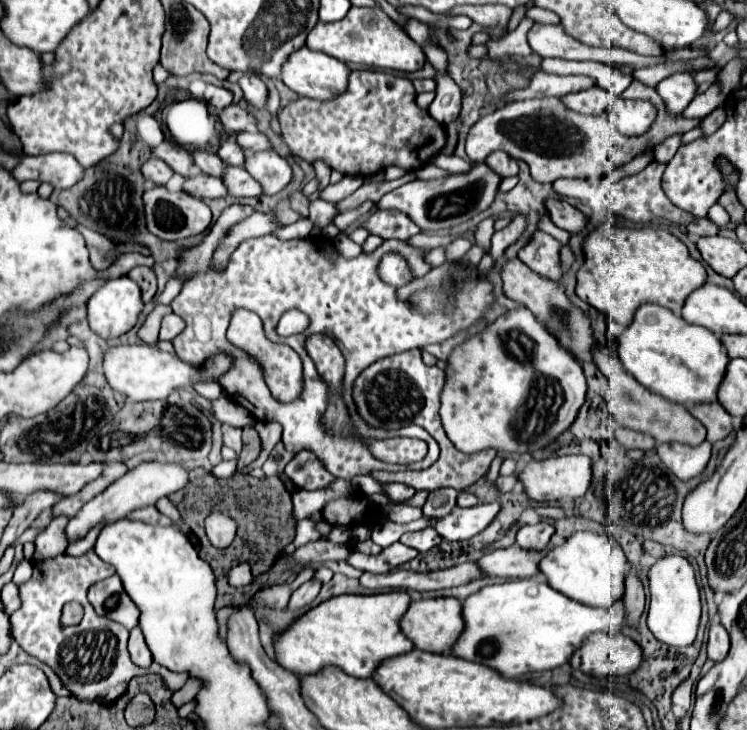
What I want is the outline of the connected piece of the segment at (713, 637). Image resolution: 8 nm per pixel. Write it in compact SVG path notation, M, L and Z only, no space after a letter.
M714 621L710 627L710 637L708 637L708 659L714 663L720 663L730 649L730 637L726 629L722 629L720 621Z

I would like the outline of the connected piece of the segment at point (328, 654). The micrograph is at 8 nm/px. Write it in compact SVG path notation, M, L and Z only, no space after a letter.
M404 591L332 597L308 609L286 629L274 633L276 661L296 675L310 675L326 665L336 665L352 677L372 677L380 661L408 653L414 647L398 625L408 603L410 597Z

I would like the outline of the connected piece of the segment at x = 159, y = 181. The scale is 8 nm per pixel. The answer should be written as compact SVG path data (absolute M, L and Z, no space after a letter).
M150 157L148 161L144 161L140 171L142 171L144 179L154 183L154 185L166 185L168 179L174 175L174 171L164 161L160 161L156 157Z

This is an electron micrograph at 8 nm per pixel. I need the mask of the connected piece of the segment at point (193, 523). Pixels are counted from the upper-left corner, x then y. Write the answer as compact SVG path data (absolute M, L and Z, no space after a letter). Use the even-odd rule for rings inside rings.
M198 467L188 473L188 485L172 493L168 499L176 505L176 509L180 509L180 515L184 517L184 521L188 521L192 533L200 541L200 557L212 567L216 575L216 587L218 587L216 609L222 609L228 603L244 605L260 589L258 583L250 583L248 587L240 587L240 589L230 587L228 571L234 565L248 561L252 565L252 577L258 579L260 575L270 571L278 555L294 539L296 521L292 519L292 499L290 499L290 491L284 487L278 475L264 477L264 479L256 479L252 475L232 475L230 479L218 479L218 477L212 477L210 471ZM212 511L222 511L238 523L238 535L234 543L226 549L212 547L204 533L204 527L202 527L204 517Z

